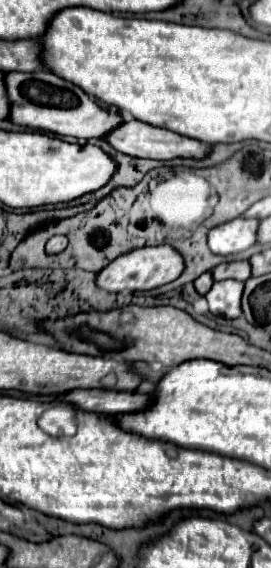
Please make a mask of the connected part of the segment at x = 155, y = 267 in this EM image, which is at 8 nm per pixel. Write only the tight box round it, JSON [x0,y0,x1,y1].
[98,245,184,293]

